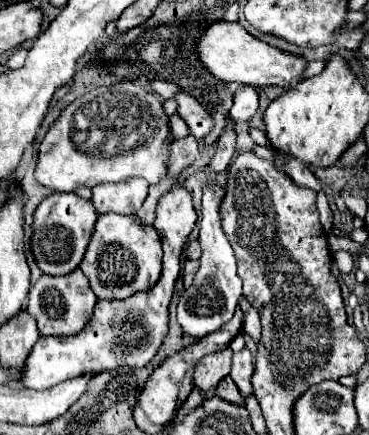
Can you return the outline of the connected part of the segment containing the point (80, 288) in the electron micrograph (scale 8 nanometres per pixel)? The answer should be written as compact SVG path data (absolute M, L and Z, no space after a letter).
M75 269L73 273L63 275L63 277L41 275L41 279L29 291L27 311L37 319L39 333L71 337L71 335L77 335L87 325L87 321L93 315L95 303L97 303L97 297L91 291L89 281L79 269Z

